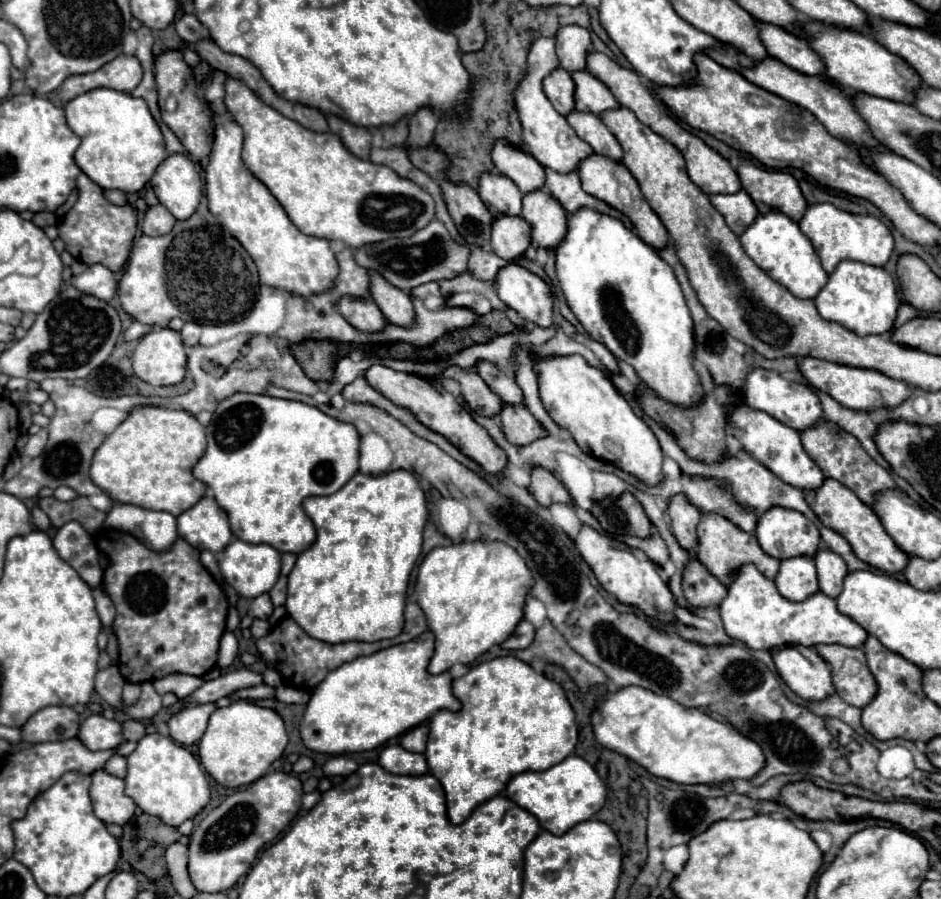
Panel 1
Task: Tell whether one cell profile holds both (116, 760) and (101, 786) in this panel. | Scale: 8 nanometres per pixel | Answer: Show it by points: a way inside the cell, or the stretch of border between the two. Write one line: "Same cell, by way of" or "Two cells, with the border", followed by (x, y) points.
Two cells, with the border (104, 768), (108, 773), (110, 773), (110, 775), (115, 775), (116, 777), (120, 777), (120, 779), (123, 779)

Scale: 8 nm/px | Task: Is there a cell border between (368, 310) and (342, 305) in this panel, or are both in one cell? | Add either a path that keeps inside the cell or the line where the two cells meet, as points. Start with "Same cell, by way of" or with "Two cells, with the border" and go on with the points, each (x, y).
Same cell, by way of (355, 305)

